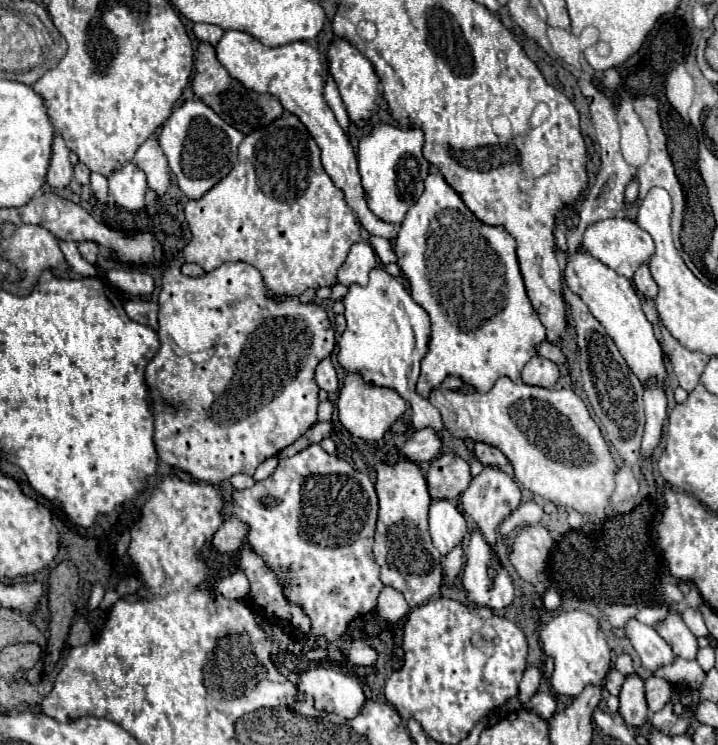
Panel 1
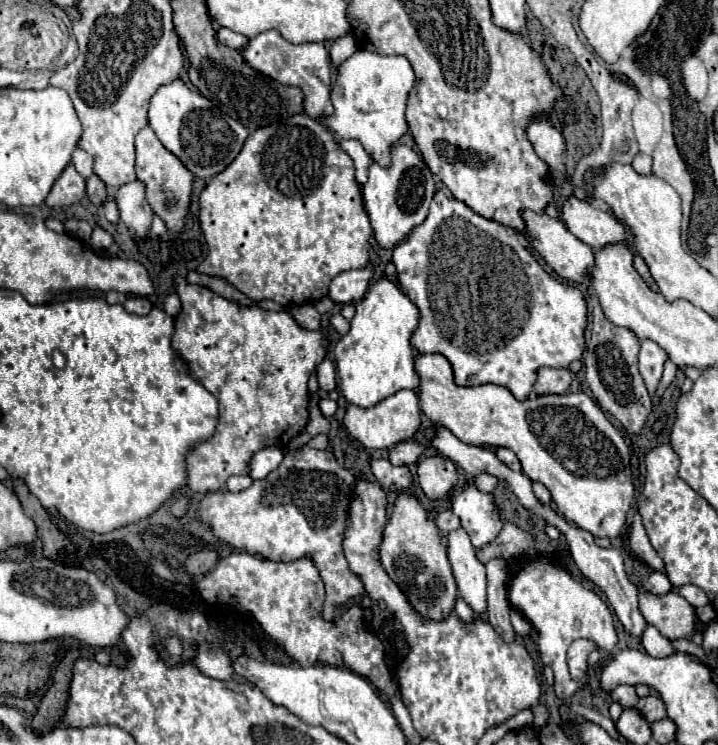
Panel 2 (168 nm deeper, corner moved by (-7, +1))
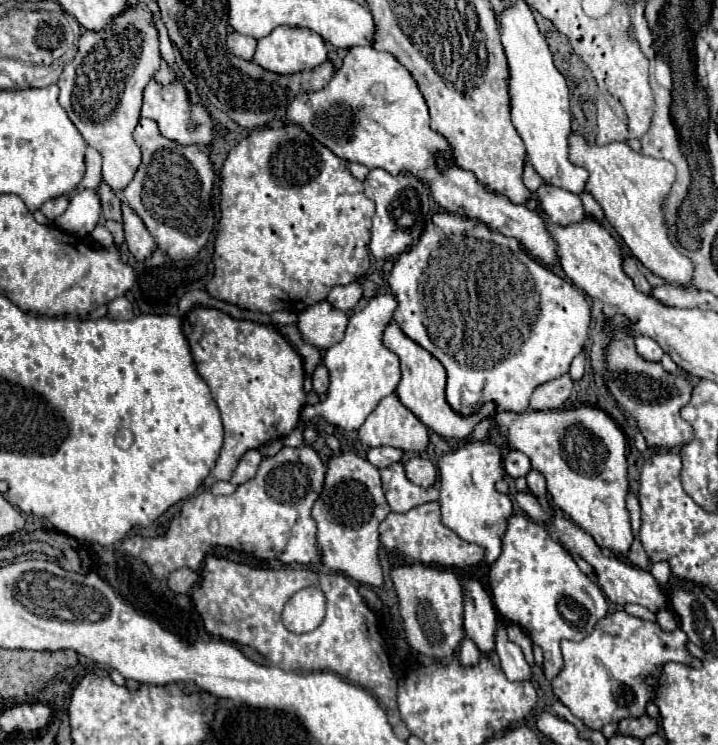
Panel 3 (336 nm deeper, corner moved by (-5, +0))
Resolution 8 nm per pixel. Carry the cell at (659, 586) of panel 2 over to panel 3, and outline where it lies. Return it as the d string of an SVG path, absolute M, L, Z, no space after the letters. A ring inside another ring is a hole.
M657 562L657 564L651 566L651 574L655 576L655 580L659 584L667 584L669 578L671 578L671 568L669 568L667 562Z

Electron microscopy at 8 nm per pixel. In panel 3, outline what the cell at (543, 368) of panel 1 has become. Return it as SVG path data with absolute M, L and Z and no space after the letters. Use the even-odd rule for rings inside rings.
M563 374L551 382L545 382L539 388L535 388L531 396L531 408L557 410L567 402L567 398L571 396L571 390L573 390L573 380L569 378L569 374Z

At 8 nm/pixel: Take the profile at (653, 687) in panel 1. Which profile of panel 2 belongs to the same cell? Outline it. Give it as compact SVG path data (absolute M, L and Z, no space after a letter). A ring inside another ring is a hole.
M655 693L647 695L647 697L641 697L639 703L637 703L637 709L643 713L643 717L649 721L649 723L655 723L663 717L667 717L667 707L663 705L663 699Z

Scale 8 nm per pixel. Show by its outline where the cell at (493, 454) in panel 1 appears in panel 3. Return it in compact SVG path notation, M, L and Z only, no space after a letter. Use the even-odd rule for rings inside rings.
M511 450L505 458L505 472L511 476L511 478L523 478L527 476L527 472L531 470L531 462L529 458L519 452L519 450Z

